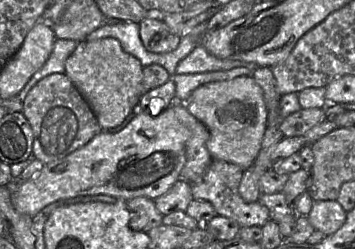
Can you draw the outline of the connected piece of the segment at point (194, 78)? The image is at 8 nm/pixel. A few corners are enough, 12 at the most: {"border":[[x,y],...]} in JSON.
{"border":[[247,67],[175,74],[175,100],[186,102],[203,84],[251,76]]}

